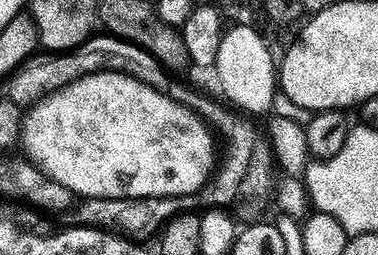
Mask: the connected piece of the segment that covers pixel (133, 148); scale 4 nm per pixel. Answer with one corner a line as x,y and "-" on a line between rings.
89,73
81,77
78,81
73,81
70,85
65,85
62,89
57,89
49,96
41,100
34,101
24,110
21,119
21,130
19,145
25,148
24,156
32,162
44,177
50,181
59,183
70,194
81,199
90,198
143,198
143,197
163,197
163,196
185,196
196,194
211,177
211,168
215,163
215,153
213,157
214,134
210,126
202,121
192,109
184,104
176,105
174,98
168,93
160,93
152,89
147,83
139,83
139,79
129,77
126,73

